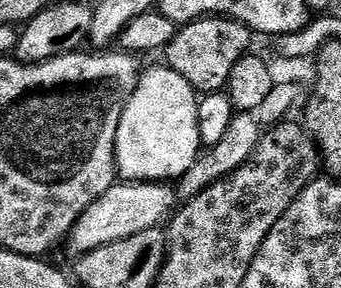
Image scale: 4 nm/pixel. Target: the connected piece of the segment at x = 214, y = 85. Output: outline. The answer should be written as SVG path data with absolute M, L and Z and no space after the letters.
M208 16L180 25L165 51L165 65L181 76L200 95L222 91L233 72L233 64L252 49L252 31L234 18Z

